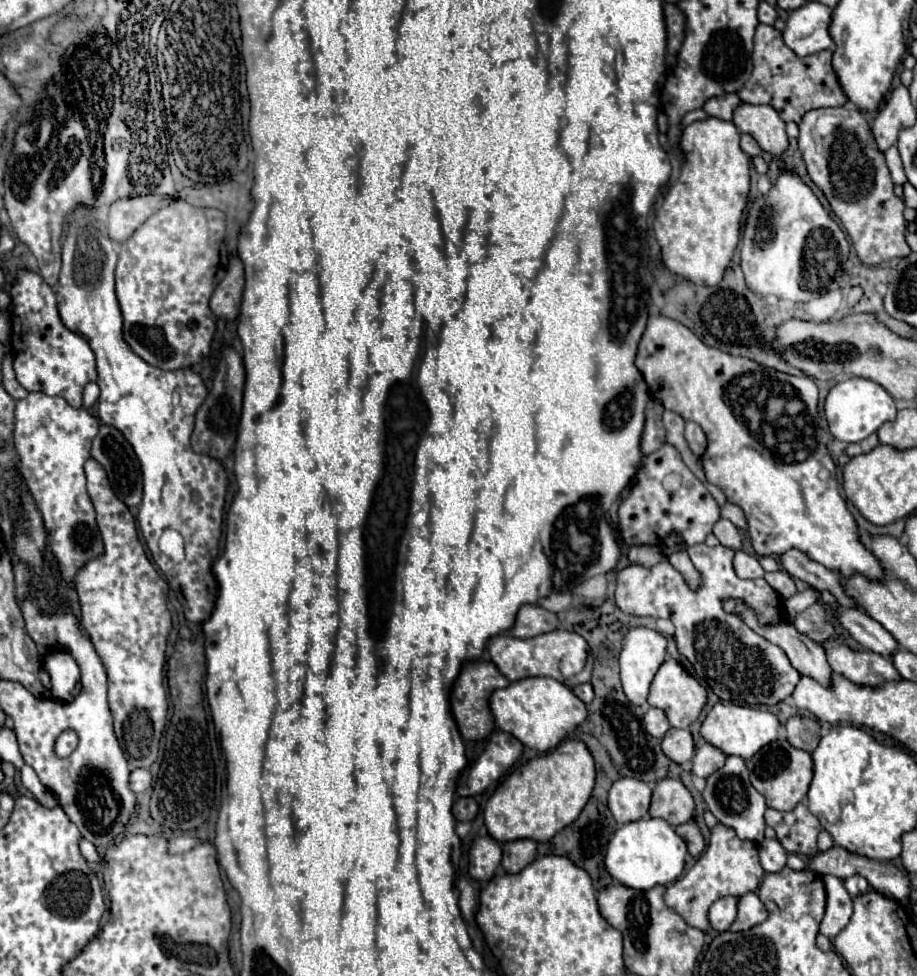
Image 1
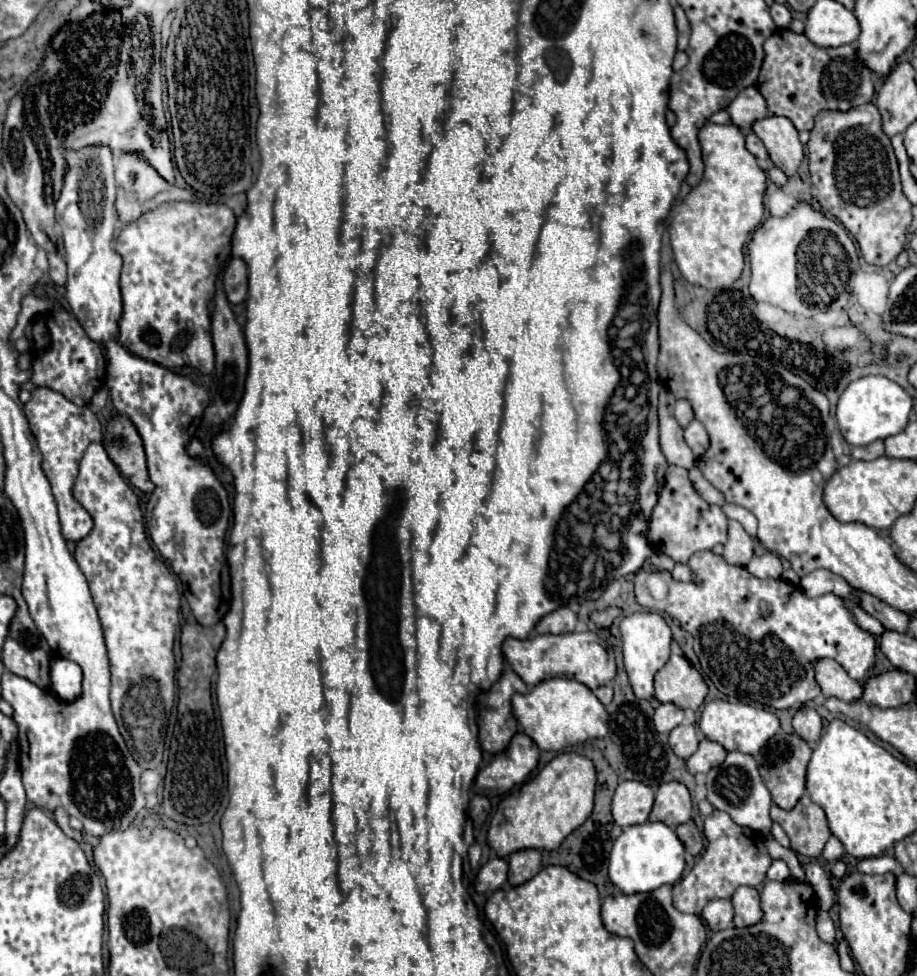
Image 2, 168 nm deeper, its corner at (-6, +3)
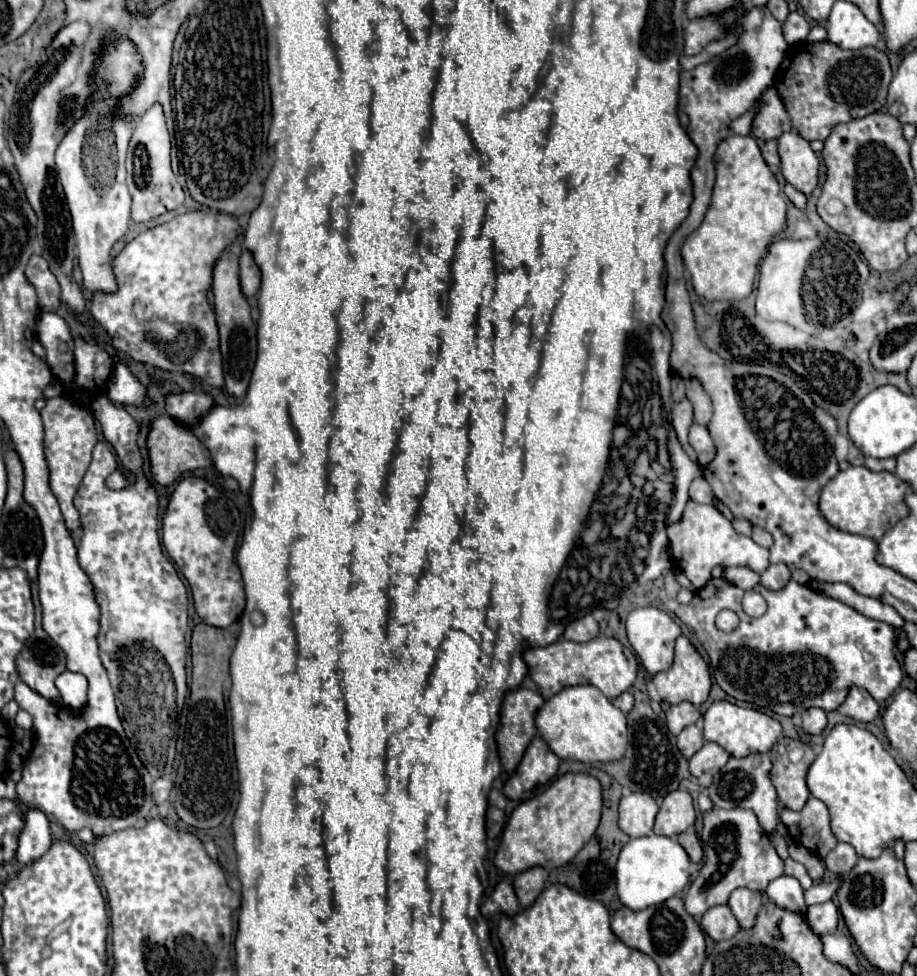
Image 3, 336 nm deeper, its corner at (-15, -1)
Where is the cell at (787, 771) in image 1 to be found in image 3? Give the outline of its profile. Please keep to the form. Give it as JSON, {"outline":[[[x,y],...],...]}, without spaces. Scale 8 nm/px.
{"outline":[[[783,738],[770,751],[770,758],[774,763],[772,769],[772,783],[778,791],[778,799],[784,807],[792,811],[800,811],[810,797],[806,787],[806,771],[814,761],[812,748],[791,738]]]}

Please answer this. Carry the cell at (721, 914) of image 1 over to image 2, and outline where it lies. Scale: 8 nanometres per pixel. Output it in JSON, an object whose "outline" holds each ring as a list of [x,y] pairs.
{"outline":[[[713,899],[703,909],[703,919],[711,931],[733,927],[733,905],[729,899]]]}

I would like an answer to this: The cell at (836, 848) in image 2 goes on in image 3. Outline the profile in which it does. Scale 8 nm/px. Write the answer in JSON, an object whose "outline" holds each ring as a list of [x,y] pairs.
{"outline":[[[838,843],[838,845],[826,855],[824,865],[826,865],[826,869],[828,869],[830,873],[834,873],[834,875],[844,875],[844,873],[848,873],[848,871],[856,865],[856,861],[858,861],[858,855],[856,855],[854,847],[848,845],[848,843]]]}

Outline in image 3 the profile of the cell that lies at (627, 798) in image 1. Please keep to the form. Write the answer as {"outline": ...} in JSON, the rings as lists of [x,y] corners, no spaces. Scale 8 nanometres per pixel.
{"outline":[[[630,793],[620,801],[618,825],[628,837],[644,837],[652,833],[656,813],[658,805],[648,793]]]}

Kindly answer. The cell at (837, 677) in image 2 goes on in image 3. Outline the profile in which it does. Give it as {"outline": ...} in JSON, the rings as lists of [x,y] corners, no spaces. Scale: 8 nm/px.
{"outline":[[[852,687],[848,693],[848,699],[838,709],[838,713],[848,715],[860,723],[872,723],[878,717],[878,709],[880,709],[878,703],[864,689]]]}

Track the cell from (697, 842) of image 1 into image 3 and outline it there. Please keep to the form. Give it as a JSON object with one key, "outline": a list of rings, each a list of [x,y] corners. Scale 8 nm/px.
{"outline":[[[690,829],[690,831],[684,831],[684,833],[680,833],[678,837],[678,843],[684,847],[684,851],[688,853],[688,857],[690,857],[690,861],[694,861],[694,863],[698,863],[698,861],[702,861],[702,845],[700,845],[700,841],[698,841],[698,837],[696,837],[696,833]]]}

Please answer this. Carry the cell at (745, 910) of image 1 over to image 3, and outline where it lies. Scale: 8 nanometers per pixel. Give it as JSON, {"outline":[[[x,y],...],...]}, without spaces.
{"outline":[[[734,889],[728,897],[728,907],[732,909],[732,913],[738,919],[742,929],[748,929],[754,925],[754,919],[760,911],[760,905],[762,905],[762,897],[758,891]]]}

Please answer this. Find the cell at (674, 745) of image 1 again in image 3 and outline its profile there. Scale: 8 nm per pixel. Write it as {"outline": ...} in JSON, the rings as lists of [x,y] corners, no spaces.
{"outline":[[[690,725],[682,729],[682,733],[678,735],[678,749],[686,759],[690,759],[702,745],[704,745],[704,737],[698,725]]]}

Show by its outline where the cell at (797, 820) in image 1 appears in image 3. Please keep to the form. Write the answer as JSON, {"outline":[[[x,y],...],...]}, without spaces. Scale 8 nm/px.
{"outline":[[[810,797],[800,811],[782,809],[780,821],[788,827],[788,833],[796,843],[804,845],[820,859],[824,859],[838,843],[830,829],[830,815],[826,805],[814,797]]]}

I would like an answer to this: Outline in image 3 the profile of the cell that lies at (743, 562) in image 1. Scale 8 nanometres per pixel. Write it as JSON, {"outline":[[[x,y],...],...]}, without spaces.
{"outline":[[[782,563],[780,565],[770,565],[768,571],[762,573],[762,585],[766,589],[772,589],[772,591],[782,589],[788,581],[790,581],[790,569]]]}

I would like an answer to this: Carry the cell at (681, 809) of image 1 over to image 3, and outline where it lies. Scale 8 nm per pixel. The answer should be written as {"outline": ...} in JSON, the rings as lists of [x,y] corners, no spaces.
{"outline":[[[672,791],[666,795],[664,803],[660,805],[654,833],[674,837],[686,831],[688,827],[692,827],[694,819],[696,819],[696,811],[692,805],[692,797],[686,791]]]}

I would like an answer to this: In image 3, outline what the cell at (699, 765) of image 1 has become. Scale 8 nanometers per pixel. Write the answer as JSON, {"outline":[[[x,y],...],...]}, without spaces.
{"outline":[[[706,743],[700,751],[690,757],[690,773],[700,777],[702,773],[716,773],[720,771],[730,755],[718,743]]]}

